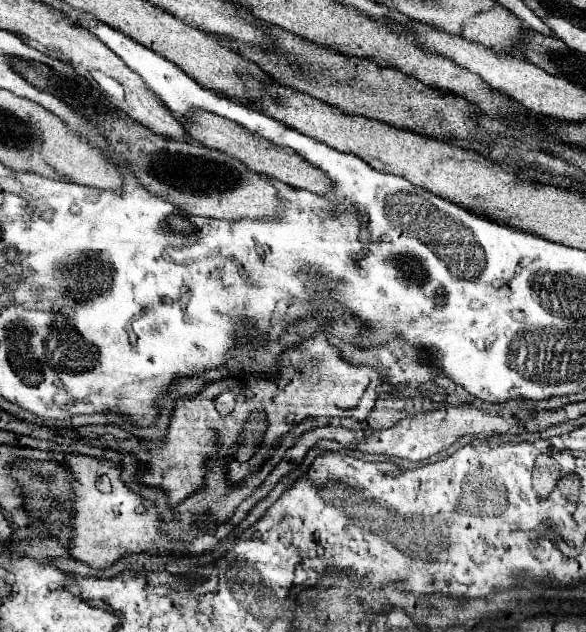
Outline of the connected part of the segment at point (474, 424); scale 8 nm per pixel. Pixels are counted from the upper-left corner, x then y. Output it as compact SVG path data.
M442 403L440 409L436 411L428 411L428 413L418 413L418 415L410 415L400 419L396 425L392 425L390 429L380 429L380 431L370 431L368 435L364 435L362 429L352 431L346 427L334 427L334 425L324 425L324 427L316 427L312 431L302 433L294 447L290 447L284 455L282 461L292 461L294 459L294 451L304 451L308 445L314 445L312 439L336 439L340 441L346 449L358 449L358 451L366 451L366 453L384 453L384 455L396 455L396 457L404 457L410 461L420 461L420 459L428 459L434 453L446 449L448 445L452 445L458 437L462 435L484 435L490 437L492 433L508 433L510 427L520 425L518 417L506 417L504 415L494 415L494 413L486 413L482 409L476 409L470 403L462 403L462 405L450 405L450 403Z

